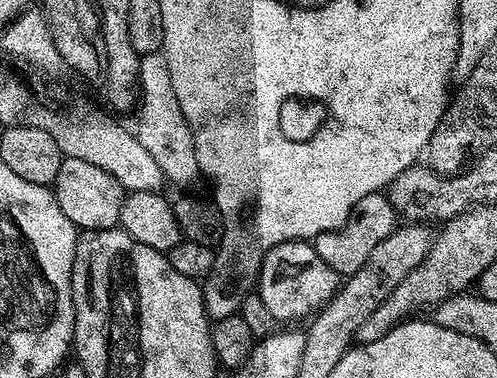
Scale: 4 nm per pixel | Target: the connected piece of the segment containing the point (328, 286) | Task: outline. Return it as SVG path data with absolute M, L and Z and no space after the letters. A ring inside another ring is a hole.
M288 240L275 246L261 260L261 274L256 287L263 306L278 321L293 320L296 316L312 317L329 299L337 293L339 277L323 258L313 249L312 243L304 240Z

